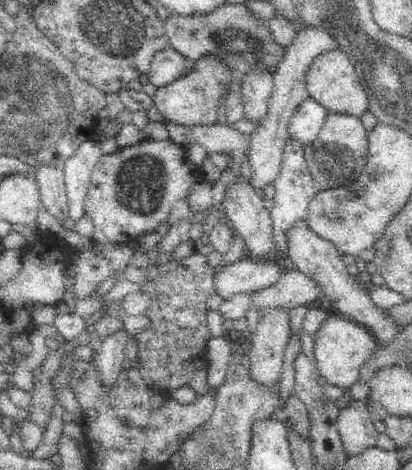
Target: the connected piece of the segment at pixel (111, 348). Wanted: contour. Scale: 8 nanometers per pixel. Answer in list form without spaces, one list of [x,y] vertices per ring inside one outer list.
[[[124,328],[115,330],[111,336],[102,340],[101,346],[92,360],[104,386],[113,386],[117,382],[119,374],[124,371],[123,361],[126,357],[123,354],[125,354],[124,348],[128,337],[129,334]]]

